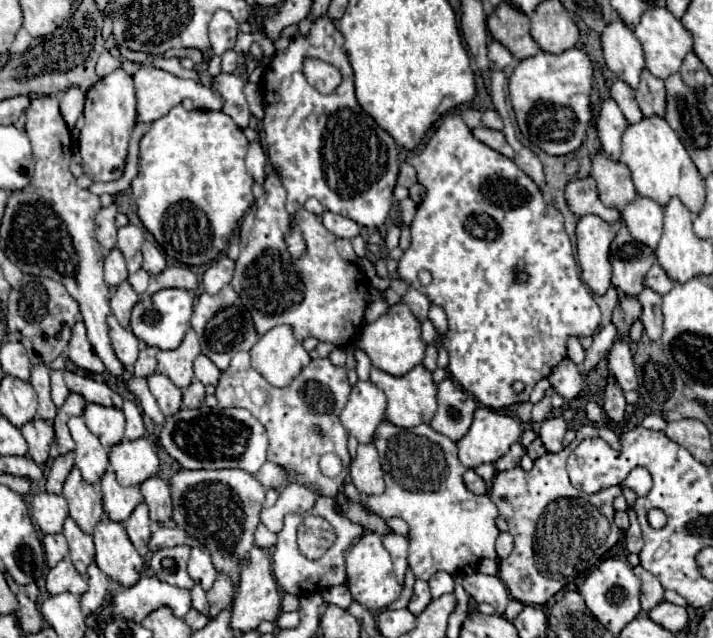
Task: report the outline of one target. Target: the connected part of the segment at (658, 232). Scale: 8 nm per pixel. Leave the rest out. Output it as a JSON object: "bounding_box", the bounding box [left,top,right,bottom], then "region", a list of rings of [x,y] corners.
{"bounding_box":[622,197,662,251],"region":[[[636,197],[636,201],[624,209],[622,219],[636,241],[656,251],[656,245],[660,243],[660,237],[662,237],[662,207],[660,205],[656,205],[652,199]]]}

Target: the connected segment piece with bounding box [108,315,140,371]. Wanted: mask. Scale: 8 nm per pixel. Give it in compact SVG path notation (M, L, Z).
M108 317L108 327L110 327L110 341L112 341L112 349L116 353L116 357L120 357L120 361L124 363L124 367L128 371L134 369L134 363L138 359L138 339L134 337L134 333L130 329L120 327L120 323L116 321L116 317Z

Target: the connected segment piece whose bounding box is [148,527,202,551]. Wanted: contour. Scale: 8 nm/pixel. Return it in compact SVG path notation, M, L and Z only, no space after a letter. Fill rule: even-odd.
M160 527L150 537L150 551L158 551L162 547L174 547L174 545L190 545L190 547L202 547L196 539L190 539L182 529L178 527Z

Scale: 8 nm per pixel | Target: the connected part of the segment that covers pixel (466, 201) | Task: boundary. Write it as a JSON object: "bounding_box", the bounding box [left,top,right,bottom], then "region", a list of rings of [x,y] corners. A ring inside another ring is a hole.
{"bounding_box":[398,113,600,409],"region":[[[446,113],[442,117],[442,123],[434,129],[432,137],[426,141],[426,145],[420,151],[410,153],[406,163],[416,169],[418,183],[424,187],[426,195],[424,195],[422,203],[418,205],[414,221],[410,225],[412,243],[410,243],[408,251],[402,255],[402,259],[398,263],[400,279],[404,279],[408,285],[416,287],[418,291],[426,293],[430,297],[430,301],[434,305],[442,307],[444,313],[448,315],[448,331],[442,335],[442,345],[448,349],[448,355],[450,355],[448,369],[450,369],[450,375],[470,395],[474,395],[482,405],[486,405],[490,409],[500,409],[500,407],[506,407],[506,405],[512,405],[512,403],[528,401],[530,391],[536,385],[536,381],[542,379],[542,377],[548,377],[548,373],[566,357],[566,339],[568,339],[568,335],[576,335],[576,337],[592,335],[596,331],[596,327],[600,325],[600,309],[598,309],[596,301],[592,299],[590,289],[584,285],[584,281],[578,275],[578,267],[576,267],[576,261],[574,261],[574,255],[572,255],[572,245],[570,245],[570,239],[568,239],[568,235],[564,231],[562,215],[550,203],[544,201],[542,191],[536,187],[536,183],[524,171],[520,171],[514,165],[512,159],[496,153],[494,149],[490,149],[488,145],[478,141],[458,113]],[[514,269],[524,269],[528,273],[528,281],[524,285],[518,285],[514,281],[514,277],[512,277]],[[420,271],[430,271],[430,275],[432,275],[432,283],[430,285],[420,285],[420,281],[418,281],[418,273]],[[516,381],[524,381],[526,389],[522,393],[516,393],[512,389],[512,385]]]}

